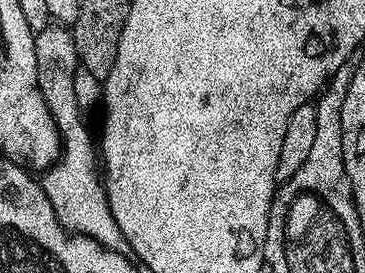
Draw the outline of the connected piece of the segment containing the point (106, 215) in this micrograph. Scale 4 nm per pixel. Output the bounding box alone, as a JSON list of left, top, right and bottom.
[34,26,126,249]

